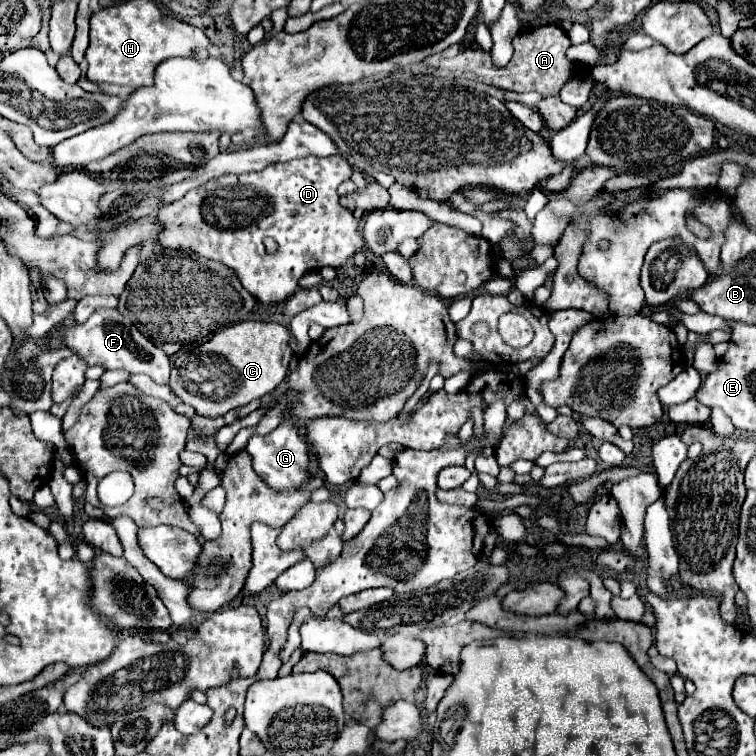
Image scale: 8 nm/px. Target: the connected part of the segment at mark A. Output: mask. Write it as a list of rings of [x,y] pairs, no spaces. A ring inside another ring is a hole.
[[[545,24],[545,26],[539,26],[539,28],[529,28],[529,30],[515,36],[515,40],[513,40],[515,54],[513,54],[511,62],[503,68],[493,64],[491,52],[485,52],[475,44],[465,46],[455,56],[441,58],[439,68],[449,72],[453,78],[459,78],[459,80],[465,80],[465,82],[471,82],[471,84],[495,86],[495,88],[513,90],[513,92],[519,92],[519,94],[521,92],[539,92],[543,96],[543,100],[537,104],[537,112],[541,114],[545,126],[549,130],[557,132],[565,126],[569,126],[577,116],[577,108],[569,106],[569,104],[563,104],[563,100],[559,98],[561,88],[569,80],[587,74],[581,64],[567,58],[565,52],[567,52],[569,46],[571,46],[571,42],[569,42],[567,34],[563,32],[563,28],[559,28],[555,24]]]

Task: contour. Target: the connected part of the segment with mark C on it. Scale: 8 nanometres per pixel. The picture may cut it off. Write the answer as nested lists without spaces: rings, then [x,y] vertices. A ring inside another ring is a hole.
[[[237,322],[233,326],[227,326],[225,330],[217,332],[209,342],[201,344],[183,366],[175,366],[171,370],[171,390],[187,404],[191,404],[199,414],[203,416],[219,416],[223,412],[229,412],[233,408],[245,406],[255,398],[261,398],[269,392],[273,392],[279,382],[289,372],[289,360],[293,358],[293,350],[289,348],[289,330],[275,322]]]

